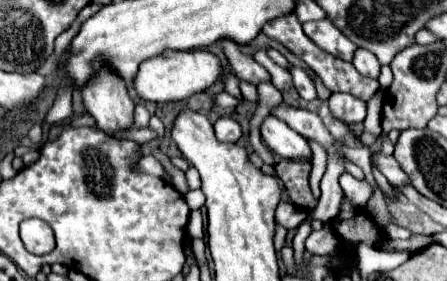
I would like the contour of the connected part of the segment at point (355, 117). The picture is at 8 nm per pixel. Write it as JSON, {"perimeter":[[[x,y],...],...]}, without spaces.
{"perimeter":[[[332,93],[328,103],[332,109],[332,115],[342,119],[348,125],[362,123],[366,119],[366,103],[356,99],[350,93]]]}

